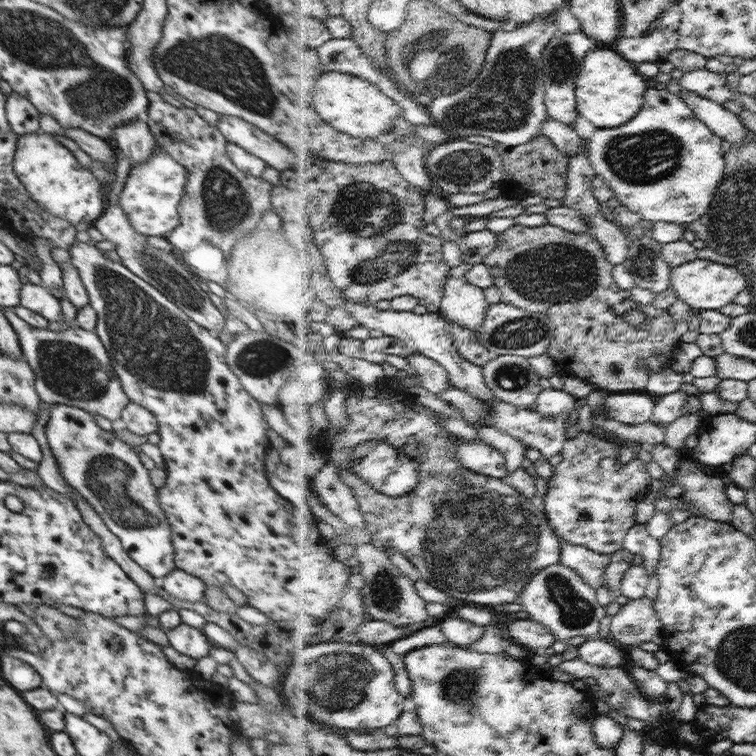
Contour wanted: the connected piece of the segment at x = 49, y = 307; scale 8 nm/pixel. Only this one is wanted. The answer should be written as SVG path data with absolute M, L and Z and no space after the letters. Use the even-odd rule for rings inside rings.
M30 282L23 284L20 294L20 305L44 315L54 327L66 331L76 327L76 323L69 324L61 318L61 299L49 293L46 287L41 287Z

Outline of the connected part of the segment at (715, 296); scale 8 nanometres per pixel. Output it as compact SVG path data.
M699 258L682 266L672 267L673 287L677 290L680 298L683 298L692 308L706 311L718 311L740 296L740 292L748 286L746 277L740 274L735 266L726 266L720 262L713 262Z

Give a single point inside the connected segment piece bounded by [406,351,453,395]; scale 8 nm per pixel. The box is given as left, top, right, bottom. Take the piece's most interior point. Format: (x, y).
(434, 377)

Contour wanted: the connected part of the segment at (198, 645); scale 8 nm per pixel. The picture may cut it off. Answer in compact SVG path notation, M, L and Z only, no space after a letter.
M185 623L166 630L166 634L172 648L196 660L210 654L213 648L202 629L197 629Z

